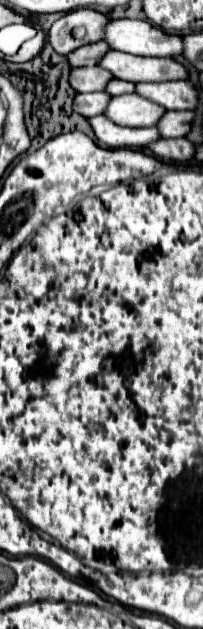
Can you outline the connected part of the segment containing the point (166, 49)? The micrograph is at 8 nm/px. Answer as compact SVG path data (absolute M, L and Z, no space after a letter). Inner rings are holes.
M111 20L105 26L103 40L111 50L135 56L179 56L181 36L167 34L147 20Z

